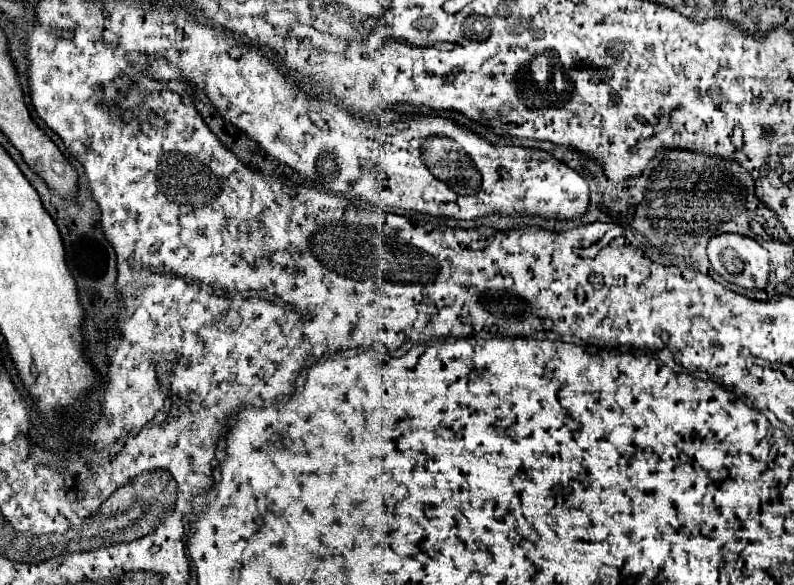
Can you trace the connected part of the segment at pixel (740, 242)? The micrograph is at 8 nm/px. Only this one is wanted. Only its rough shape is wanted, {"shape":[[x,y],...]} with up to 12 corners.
{"shape":[[740,233],[708,241],[718,275],[744,289],[764,287],[766,249]]}

